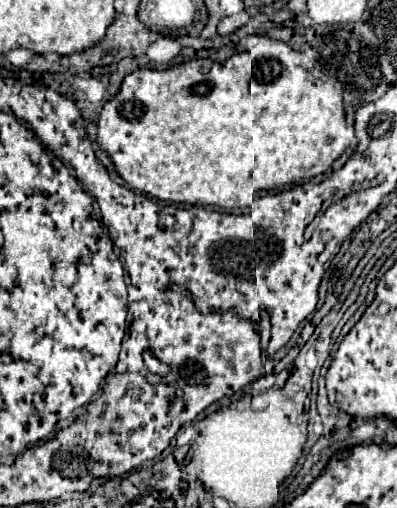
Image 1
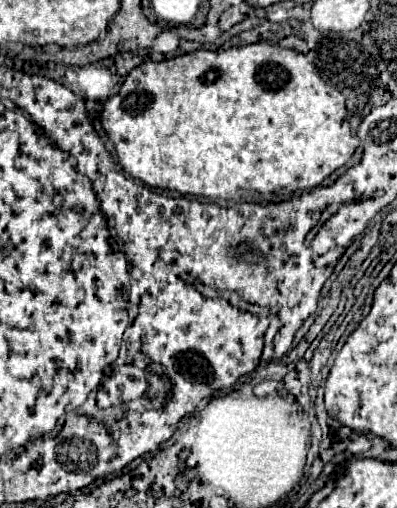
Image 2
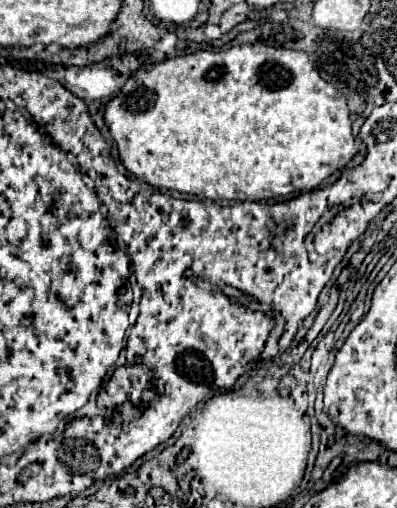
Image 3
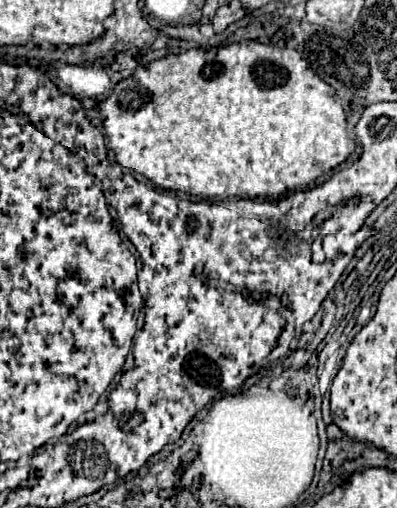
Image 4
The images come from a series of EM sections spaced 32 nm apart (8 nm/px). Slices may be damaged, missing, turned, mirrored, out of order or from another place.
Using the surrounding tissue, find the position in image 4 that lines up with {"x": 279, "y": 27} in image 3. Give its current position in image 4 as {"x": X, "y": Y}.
{"x": 272, "y": 25}

